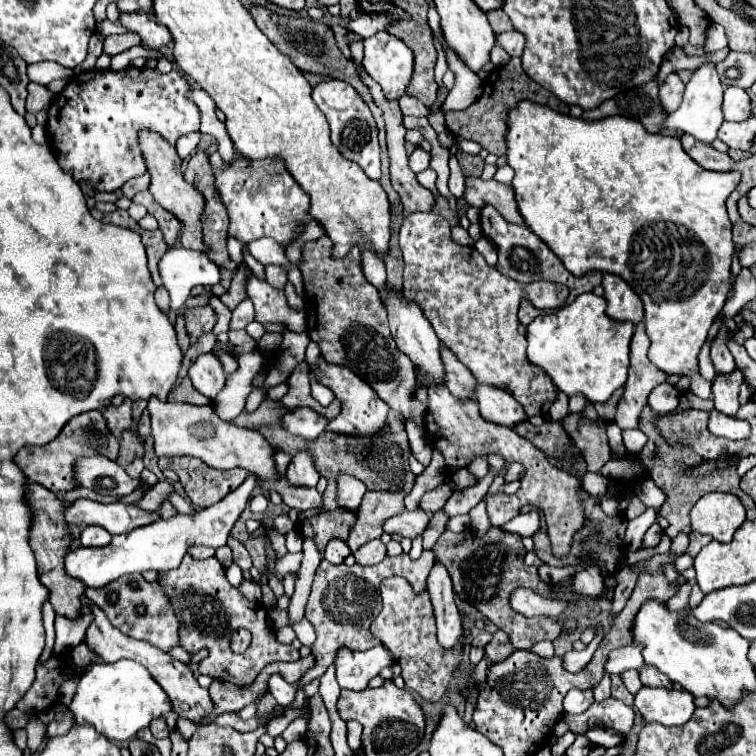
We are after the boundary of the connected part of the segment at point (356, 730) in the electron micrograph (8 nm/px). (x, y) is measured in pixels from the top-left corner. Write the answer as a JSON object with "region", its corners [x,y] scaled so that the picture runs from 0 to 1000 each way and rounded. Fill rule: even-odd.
{"region":[[[463,954],[460,956],[460,964],[463,964],[463,991],[471,996],[476,991],[476,972],[479,972],[479,959],[471,956],[471,954]]]}

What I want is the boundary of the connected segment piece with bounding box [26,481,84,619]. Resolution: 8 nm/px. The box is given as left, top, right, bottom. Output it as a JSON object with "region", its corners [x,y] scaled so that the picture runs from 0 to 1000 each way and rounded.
{"region":[[[42,636],[34,639],[34,665],[40,668],[40,676],[42,676],[42,694],[40,694],[37,713],[40,713],[40,724],[48,734],[53,771],[61,774],[66,782],[63,795],[69,798],[69,803],[77,813],[90,816],[90,819],[103,819],[108,813],[106,803],[108,803],[108,792],[111,792],[111,774],[108,774],[108,769],[90,763],[85,755],[85,734],[87,734],[87,726],[93,724],[90,697],[87,697],[85,681],[82,681],[85,668],[74,652],[66,652],[66,647],[56,647],[56,642],[42,639]]]}

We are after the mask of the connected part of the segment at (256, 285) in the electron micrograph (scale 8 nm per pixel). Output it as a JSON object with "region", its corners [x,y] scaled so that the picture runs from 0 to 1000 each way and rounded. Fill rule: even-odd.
{"region":[[[333,366],[328,377],[328,396],[336,401],[339,425],[373,427],[384,438],[405,438],[405,414],[381,409],[376,385],[365,385],[360,377]]]}

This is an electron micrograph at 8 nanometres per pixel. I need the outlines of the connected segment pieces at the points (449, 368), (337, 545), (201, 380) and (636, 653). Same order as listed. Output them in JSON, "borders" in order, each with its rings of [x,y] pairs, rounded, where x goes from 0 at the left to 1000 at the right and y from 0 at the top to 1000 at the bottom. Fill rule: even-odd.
{"borders":[[[[582,454],[582,472],[587,483],[587,509],[595,515],[595,520],[601,520],[601,525],[608,528],[627,528],[630,504],[622,488],[616,488],[616,483],[611,483],[606,472],[601,472],[601,467],[595,467],[595,462],[590,462],[585,454]]],[[[439,713],[434,721],[431,721],[431,734],[429,739],[437,742],[437,745],[452,745],[452,739],[460,734],[463,729],[458,726],[458,718],[450,716],[450,713]]],[[[270,467],[254,480],[254,485],[249,488],[249,499],[262,520],[283,528],[296,512],[299,493],[294,488],[294,480],[280,467]]],[[[828,853],[823,858],[812,858],[802,877],[802,890],[823,890],[825,885],[849,885],[849,856],[847,853]]]]}

